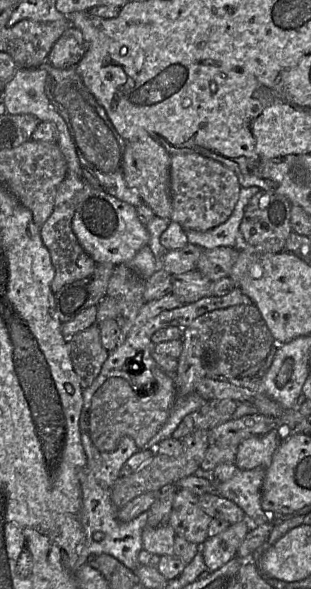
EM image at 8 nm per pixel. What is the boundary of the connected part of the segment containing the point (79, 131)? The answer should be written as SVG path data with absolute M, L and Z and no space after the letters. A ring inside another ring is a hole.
M48 63L42 66L48 71L47 96L66 123L85 182L135 207L142 204L141 197L127 185L123 174L122 159L127 141L117 133L104 108L86 88L74 67L58 69Z

